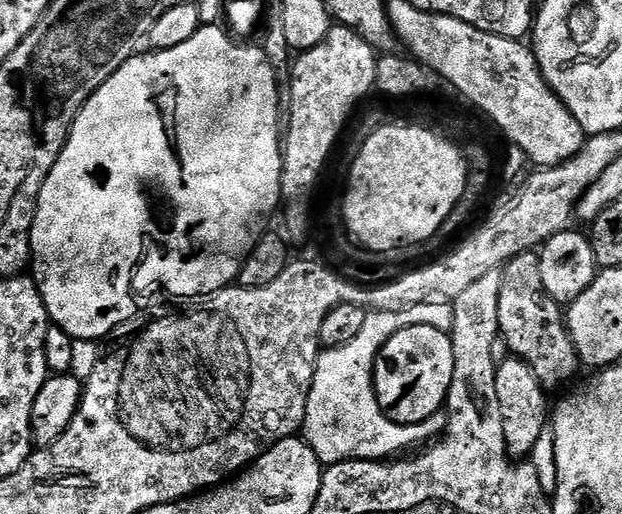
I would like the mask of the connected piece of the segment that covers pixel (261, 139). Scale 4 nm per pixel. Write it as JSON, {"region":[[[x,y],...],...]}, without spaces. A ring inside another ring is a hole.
{"region":[[[203,25],[194,33],[192,40],[184,40],[184,44],[176,44],[176,48],[145,52],[146,54],[135,53],[86,101],[76,116],[66,147],[38,194],[38,211],[34,213],[34,227],[30,229],[32,270],[35,270],[33,273],[50,313],[50,321],[70,338],[89,342],[102,340],[105,334],[112,333],[121,322],[122,325],[129,323],[139,313],[138,294],[153,286],[163,286],[174,300],[203,298],[206,294],[225,290],[237,279],[252,248],[267,233],[269,226],[266,225],[274,210],[276,214],[282,200],[284,146],[277,134],[279,80],[261,45],[246,45],[250,44],[239,44],[221,25]]]}

